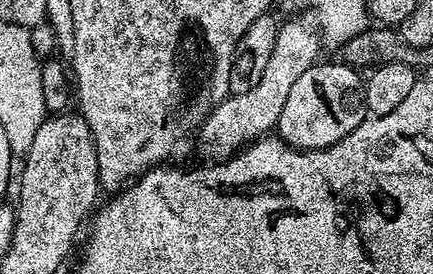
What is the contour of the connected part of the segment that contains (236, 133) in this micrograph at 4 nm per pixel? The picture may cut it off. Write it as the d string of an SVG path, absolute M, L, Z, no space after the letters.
M303 16L283 22L276 32L276 43L261 82L250 88L249 92L230 93L223 101L210 107L211 115L204 120L203 127L199 130L199 150L207 157L204 159L212 163L223 162L238 154L244 146L256 142L258 138L268 137L279 125L285 100L294 82L320 61L319 46L321 47L321 31L318 21L310 21Z

